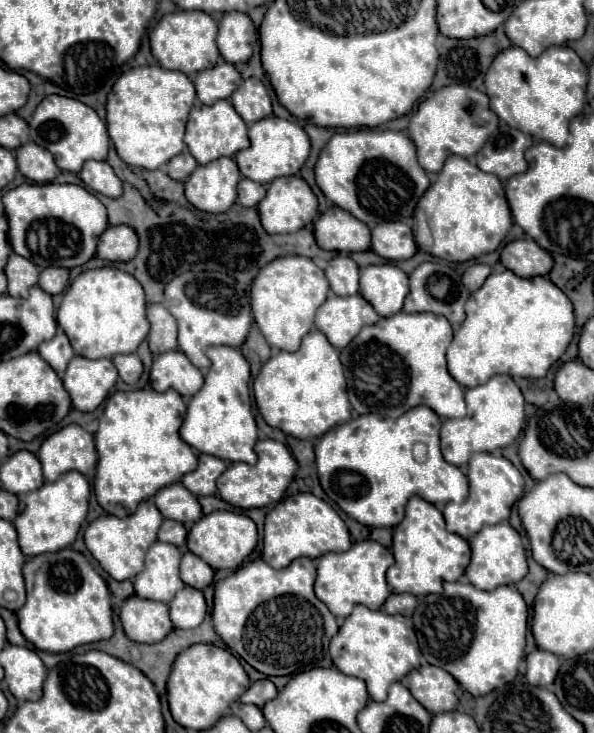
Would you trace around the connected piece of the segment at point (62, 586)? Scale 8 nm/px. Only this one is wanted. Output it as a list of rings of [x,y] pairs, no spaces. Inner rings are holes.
[[[75,549],[59,553],[43,553],[31,557],[23,567],[27,601],[17,611],[17,621],[23,637],[39,651],[67,653],[77,645],[95,643],[113,635],[109,589],[95,573],[89,561]]]

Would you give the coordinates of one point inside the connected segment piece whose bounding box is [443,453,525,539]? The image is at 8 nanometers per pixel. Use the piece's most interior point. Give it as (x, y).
(494, 484)

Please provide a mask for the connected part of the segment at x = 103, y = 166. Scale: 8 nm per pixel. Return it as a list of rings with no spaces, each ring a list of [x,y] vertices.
[[[87,161],[79,173],[81,181],[107,197],[121,197],[123,193],[123,185],[119,181],[119,177],[113,173],[113,169],[105,163],[105,161]]]

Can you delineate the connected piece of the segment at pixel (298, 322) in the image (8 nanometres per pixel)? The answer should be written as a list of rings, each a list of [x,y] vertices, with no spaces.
[[[287,255],[267,263],[251,285],[251,311],[253,319],[263,333],[265,341],[279,351],[295,351],[301,339],[313,329],[313,319],[319,305],[329,293],[325,273],[307,257]]]

